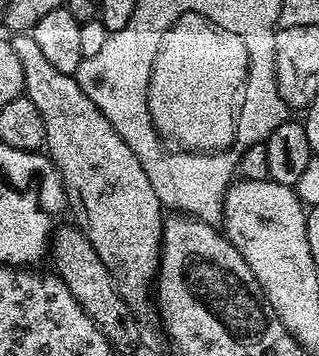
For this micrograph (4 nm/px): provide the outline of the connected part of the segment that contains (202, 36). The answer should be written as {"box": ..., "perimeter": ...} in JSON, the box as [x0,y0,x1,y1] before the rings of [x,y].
{"box":[152,17,244,149],"perimeter":[[[184,17],[172,33],[168,33],[168,41],[164,41],[164,53],[160,53],[160,61],[156,61],[156,77],[152,77],[152,113],[156,113],[156,125],[168,133],[168,137],[176,137],[180,145],[192,145],[192,149],[216,149],[216,145],[224,145],[228,137],[232,137],[232,109],[236,109],[236,97],[240,97],[240,81],[244,81],[244,45],[232,37],[232,33],[212,33],[204,21],[196,21],[196,17]]]}

